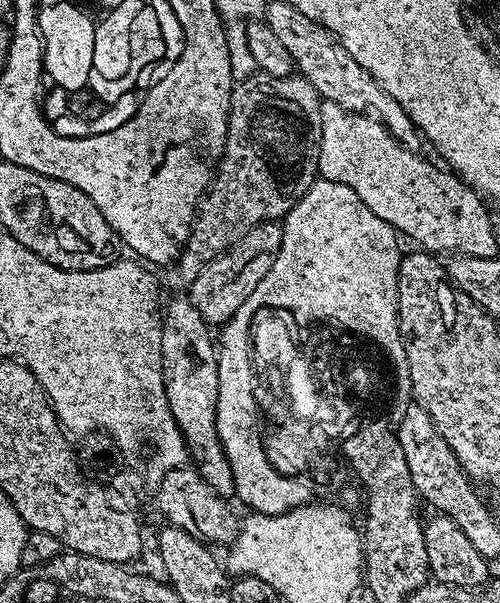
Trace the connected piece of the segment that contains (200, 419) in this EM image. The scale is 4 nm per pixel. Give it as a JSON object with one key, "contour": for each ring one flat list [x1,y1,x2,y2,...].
{"contour":[[188,300,173,302,169,311,164,311,163,321,159,326,159,341,161,343,161,371,163,372,163,384,167,404,171,408,171,416,175,424,181,429,181,435,185,437,185,445,191,455,195,468,201,474,201,478,219,496,232,495,234,493,234,470,229,463,227,451,221,447,221,437,217,431,217,397,219,396,219,368,217,367,218,347,215,338,211,335,211,327,199,316,195,304]]}

